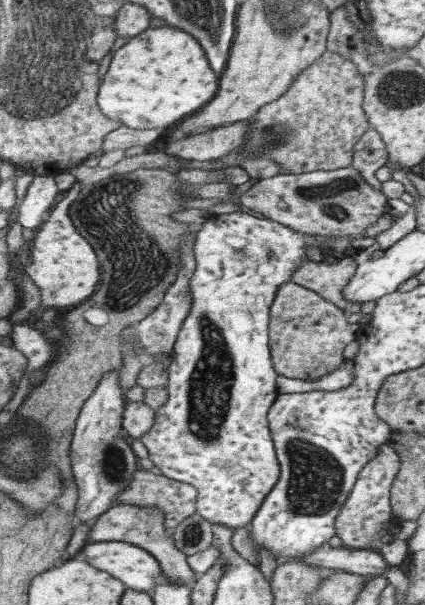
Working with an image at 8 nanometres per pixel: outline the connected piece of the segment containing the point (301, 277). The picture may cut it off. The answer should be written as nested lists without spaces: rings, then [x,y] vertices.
[[[350,256],[342,257],[337,263],[308,261],[293,275],[293,282],[316,291],[341,309],[348,305],[345,289],[356,276],[358,263]]]

